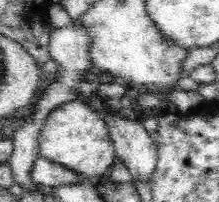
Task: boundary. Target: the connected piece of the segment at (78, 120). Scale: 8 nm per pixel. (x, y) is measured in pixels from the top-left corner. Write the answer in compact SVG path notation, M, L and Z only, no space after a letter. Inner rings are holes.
M80 97L52 110L46 117L37 139L42 158L59 163L94 180L104 176L106 171L110 171L112 162L116 158L115 146L103 115L93 107L89 107Z

